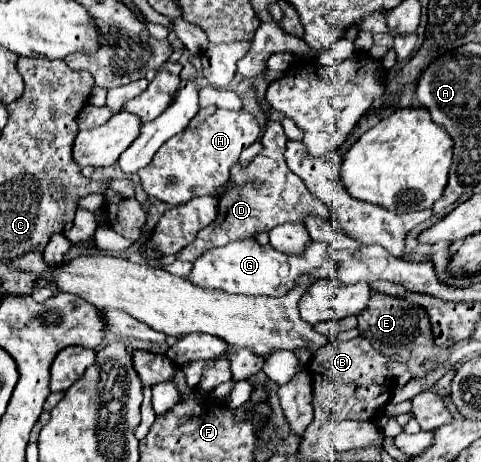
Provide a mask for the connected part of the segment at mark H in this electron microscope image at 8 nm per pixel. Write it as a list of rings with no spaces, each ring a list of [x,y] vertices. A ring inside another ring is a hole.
[[[217,108],[197,128],[183,130],[181,134],[169,138],[155,152],[151,164],[137,172],[141,186],[149,196],[155,196],[173,206],[185,204],[195,196],[211,194],[215,188],[219,188],[219,184],[229,180],[231,166],[239,160],[242,150],[258,139],[260,133],[260,124],[245,110],[231,112]]]

